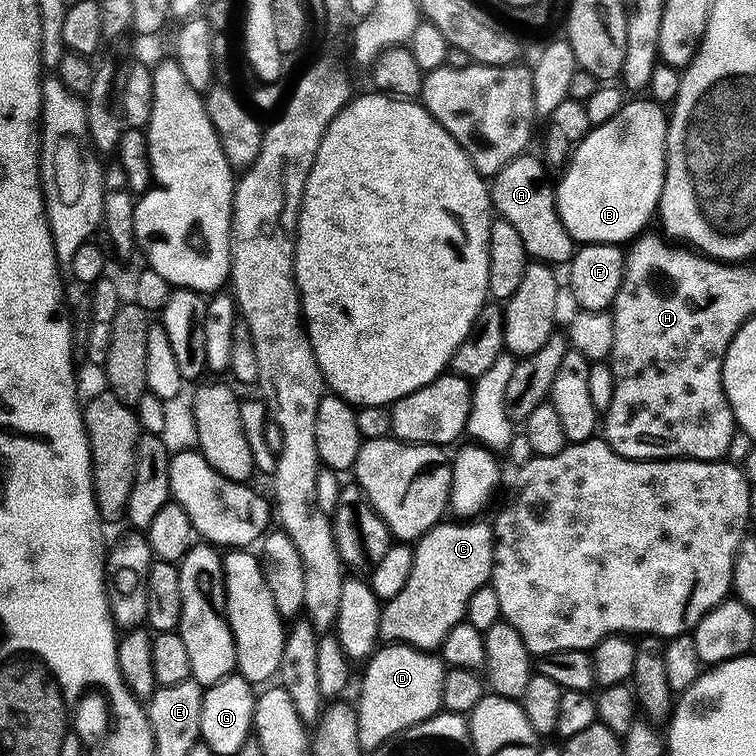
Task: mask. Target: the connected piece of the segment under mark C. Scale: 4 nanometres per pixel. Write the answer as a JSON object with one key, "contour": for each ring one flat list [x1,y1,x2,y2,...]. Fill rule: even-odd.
{"contour":[[445,522,430,530,421,540,414,544,414,571,410,582,406,582,398,598,383,605,384,613,380,623,380,639,388,644,409,644,420,652,439,653,444,647,446,638,454,626,465,623,468,618,470,598,478,590,489,587,492,572,496,569,496,533,493,525,484,522]]}

